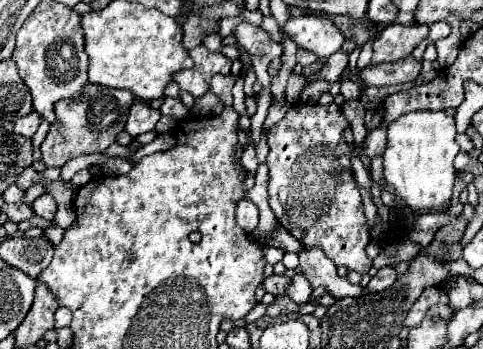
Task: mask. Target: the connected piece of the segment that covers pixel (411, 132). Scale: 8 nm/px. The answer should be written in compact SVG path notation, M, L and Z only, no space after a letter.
M414 111L388 125L388 145L384 151L384 177L394 185L396 195L416 213L444 213L452 199L454 157L460 151L454 141L454 117L446 111Z

